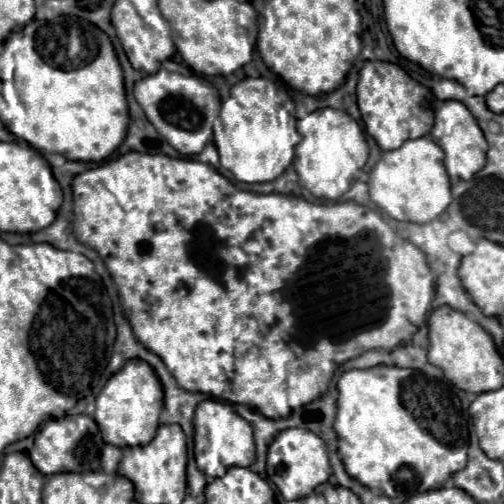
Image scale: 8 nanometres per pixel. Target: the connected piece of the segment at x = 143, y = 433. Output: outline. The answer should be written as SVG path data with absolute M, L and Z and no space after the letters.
M135 358L129 360L117 374L113 374L105 388L99 392L97 410L93 418L107 444L119 448L143 446L149 444L157 432L161 408L163 408L163 388L157 374L147 362Z

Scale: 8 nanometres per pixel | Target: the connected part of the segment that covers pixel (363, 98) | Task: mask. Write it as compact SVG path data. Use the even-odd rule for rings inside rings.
M367 60L359 72L357 104L367 134L375 138L381 150L397 150L407 138L427 136L433 128L433 94L427 86L413 80L401 66L381 60Z

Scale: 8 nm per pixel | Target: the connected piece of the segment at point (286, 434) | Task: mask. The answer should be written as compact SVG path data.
M289 428L279 432L267 452L267 478L279 488L285 500L299 500L309 496L319 484L327 482L331 466L325 442L305 428Z

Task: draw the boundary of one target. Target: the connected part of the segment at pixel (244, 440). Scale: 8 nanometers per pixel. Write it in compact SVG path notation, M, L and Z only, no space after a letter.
M203 400L195 408L195 460L197 468L211 478L223 476L231 466L251 466L255 462L255 442L251 424L245 422L231 404Z

